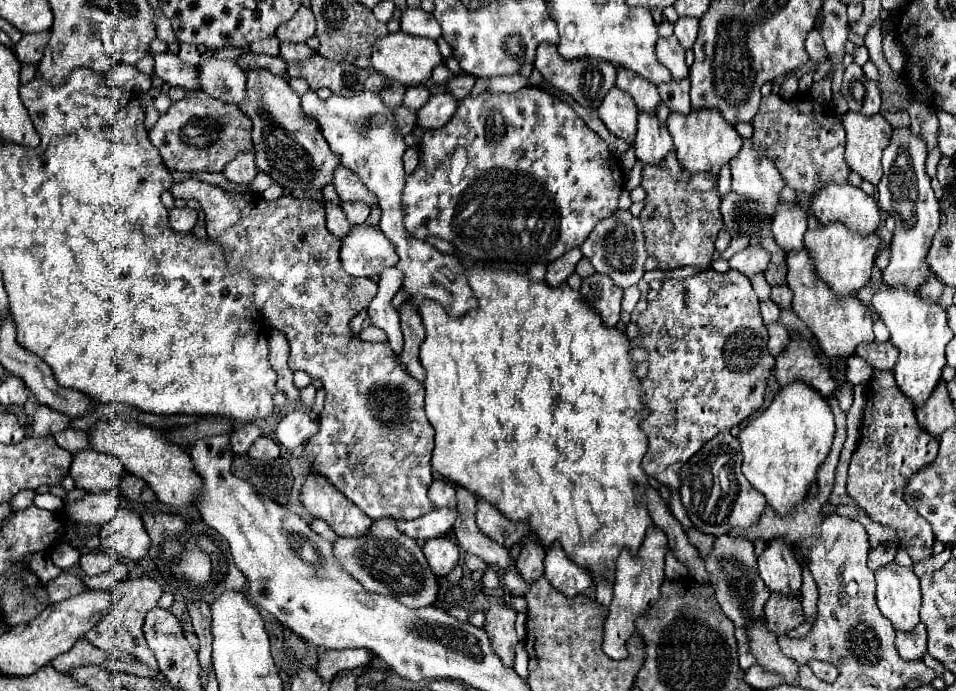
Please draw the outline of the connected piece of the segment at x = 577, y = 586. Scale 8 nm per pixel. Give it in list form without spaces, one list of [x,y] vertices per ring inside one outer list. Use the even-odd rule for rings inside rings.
[[[552,544],[550,548],[546,548],[544,568],[546,568],[546,572],[544,572],[546,580],[566,596],[582,594],[592,584],[592,576],[588,572],[588,568],[574,564],[566,556],[566,552],[562,550],[560,544]]]

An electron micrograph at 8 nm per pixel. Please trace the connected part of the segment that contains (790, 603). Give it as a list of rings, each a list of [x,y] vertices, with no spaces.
[[[770,594],[770,600],[764,606],[766,628],[776,636],[788,634],[792,628],[804,622],[804,610],[798,596],[778,596]]]

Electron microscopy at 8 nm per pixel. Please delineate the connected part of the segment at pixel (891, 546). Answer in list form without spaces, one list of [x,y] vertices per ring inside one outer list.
[[[882,542],[880,546],[876,546],[876,548],[870,550],[868,568],[876,570],[880,566],[886,566],[888,562],[894,560],[894,554],[896,554],[896,544],[894,542]]]

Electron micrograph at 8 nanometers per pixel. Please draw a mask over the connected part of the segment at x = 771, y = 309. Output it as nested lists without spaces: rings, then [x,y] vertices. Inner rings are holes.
[[[770,298],[760,302],[760,312],[762,312],[764,324],[772,324],[772,322],[776,322],[776,320],[778,320],[778,306],[776,306]]]

